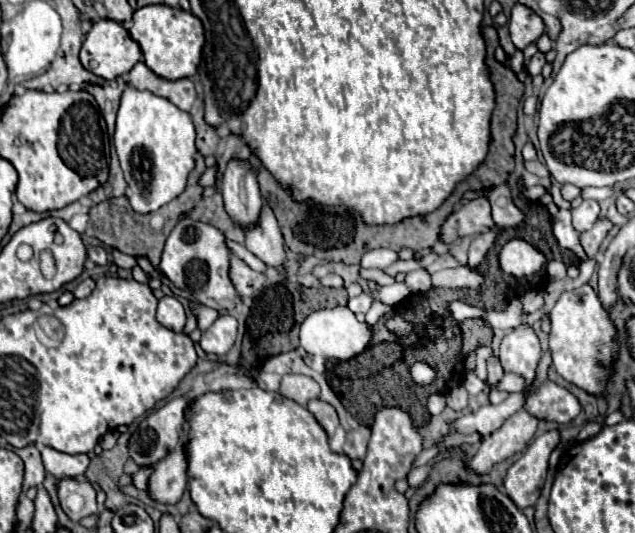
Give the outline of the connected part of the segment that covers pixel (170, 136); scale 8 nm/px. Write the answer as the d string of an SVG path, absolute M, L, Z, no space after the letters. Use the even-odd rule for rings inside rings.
M127 86L121 94L113 140L135 212L153 212L183 192L187 176L195 166L195 128L187 112L149 90Z

